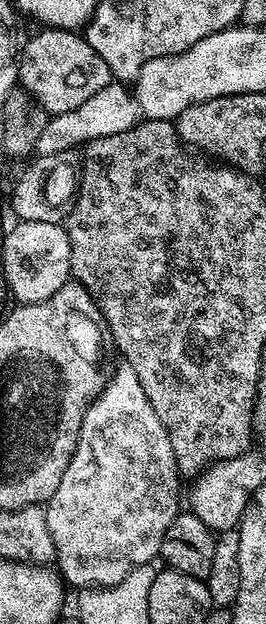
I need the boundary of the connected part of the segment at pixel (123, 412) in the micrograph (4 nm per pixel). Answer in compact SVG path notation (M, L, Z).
M119 359L116 362L115 374L112 377L110 374L106 378L105 384L84 411L83 422L79 427L77 447L69 459L69 467L65 467L65 475L61 475L61 484L45 503L47 527L55 548L53 561L54 564L59 564L57 573L68 586L76 585L76 590L79 591L92 587L116 585L121 583L121 579L125 579L125 575L129 575L129 571L133 571L137 566L152 564L159 557L159 548L165 539L165 531L169 531L169 523L173 523L173 519L181 512L181 505L179 505L181 478L177 459L173 455L173 443L169 443L165 427L161 427L161 419L157 419L153 407L149 407L149 399L145 399L145 391L142 390L141 383L137 379L137 371L133 371L133 367L128 361Z

